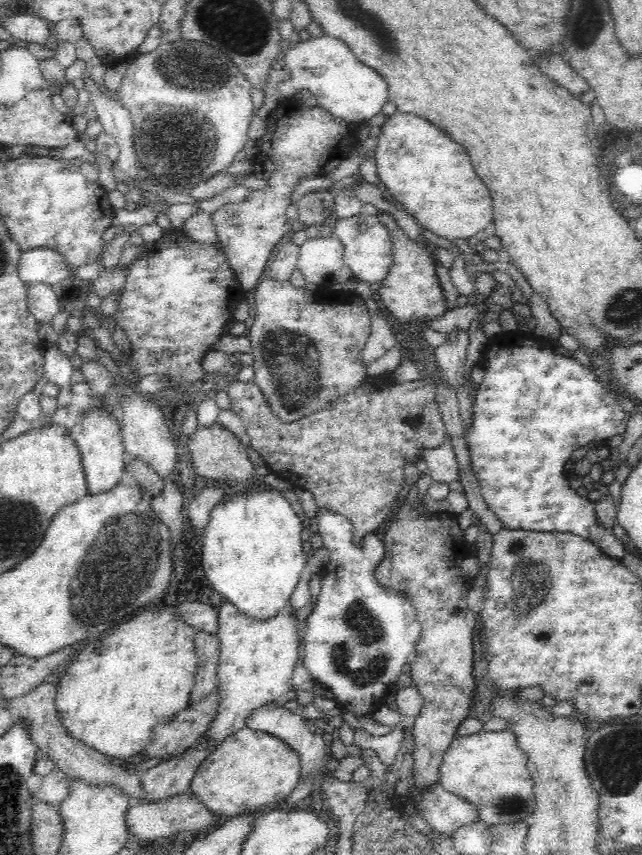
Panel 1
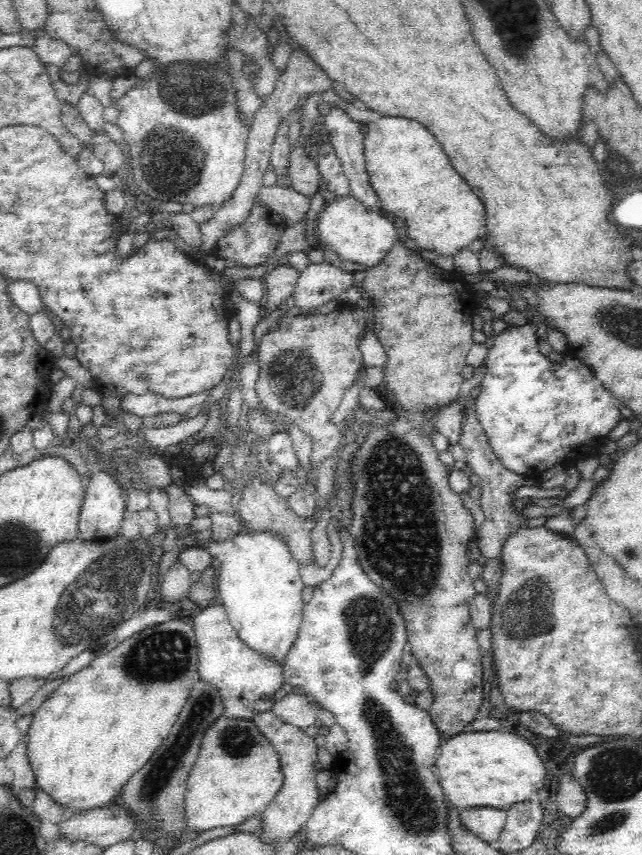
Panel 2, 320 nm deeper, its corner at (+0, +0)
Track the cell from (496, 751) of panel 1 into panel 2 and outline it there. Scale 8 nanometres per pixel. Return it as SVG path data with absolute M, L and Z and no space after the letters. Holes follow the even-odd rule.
M499 730L461 733L449 739L438 750L435 773L448 802L454 804L458 811L489 807L506 812L512 809L512 806L530 801L530 796L542 790L546 782L546 766L536 752L536 748L519 733L500 732Z

